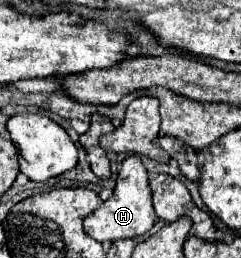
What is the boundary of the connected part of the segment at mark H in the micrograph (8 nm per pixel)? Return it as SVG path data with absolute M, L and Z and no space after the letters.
M128 156L122 162L118 182L114 188L114 196L106 200L98 210L84 218L84 232L98 242L114 242L118 238L138 238L150 232L154 222L158 220L152 206L152 190L148 182L148 172L138 156Z

